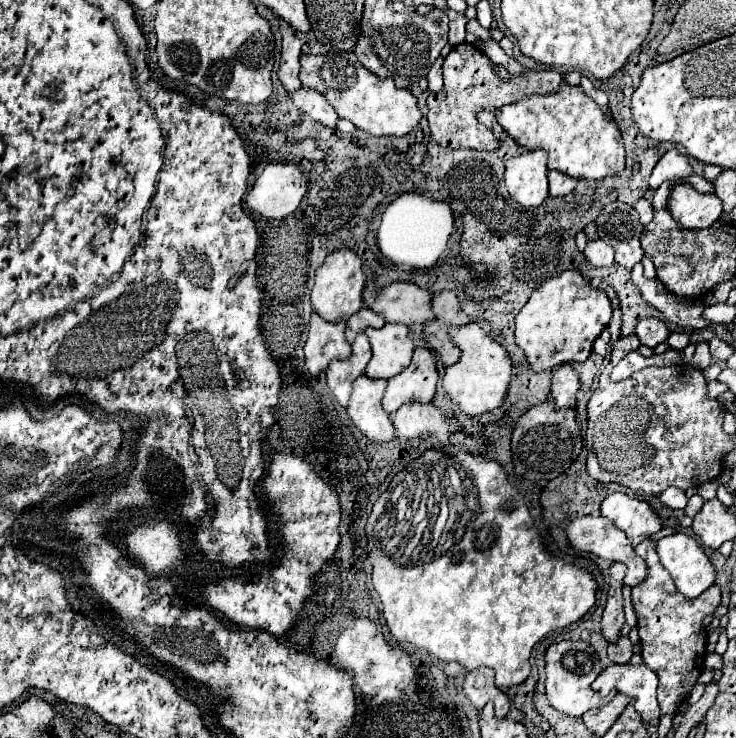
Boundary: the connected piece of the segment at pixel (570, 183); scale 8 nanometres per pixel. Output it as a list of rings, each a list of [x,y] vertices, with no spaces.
[[[548,172],[548,182],[550,182],[550,196],[562,198],[574,190],[578,180],[568,180],[568,176],[564,176],[562,172]]]

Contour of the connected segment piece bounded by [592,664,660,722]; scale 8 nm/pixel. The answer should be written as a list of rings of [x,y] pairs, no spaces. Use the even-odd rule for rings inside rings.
[[[612,664],[600,672],[592,688],[600,692],[602,698],[608,696],[610,690],[618,690],[634,698],[636,712],[642,716],[644,722],[660,718],[660,706],[656,700],[658,676],[646,664]]]

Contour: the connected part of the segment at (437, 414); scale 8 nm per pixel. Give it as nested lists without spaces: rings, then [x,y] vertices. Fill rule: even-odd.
[[[408,402],[392,416],[392,422],[398,440],[434,438],[440,446],[448,446],[448,424],[444,414],[432,404]]]

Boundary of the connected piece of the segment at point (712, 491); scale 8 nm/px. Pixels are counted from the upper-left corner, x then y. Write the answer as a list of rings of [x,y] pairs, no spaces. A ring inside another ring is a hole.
[[[713,480],[710,482],[705,482],[698,486],[698,495],[702,496],[704,500],[709,500],[716,497],[717,489],[719,483],[717,480]]]

